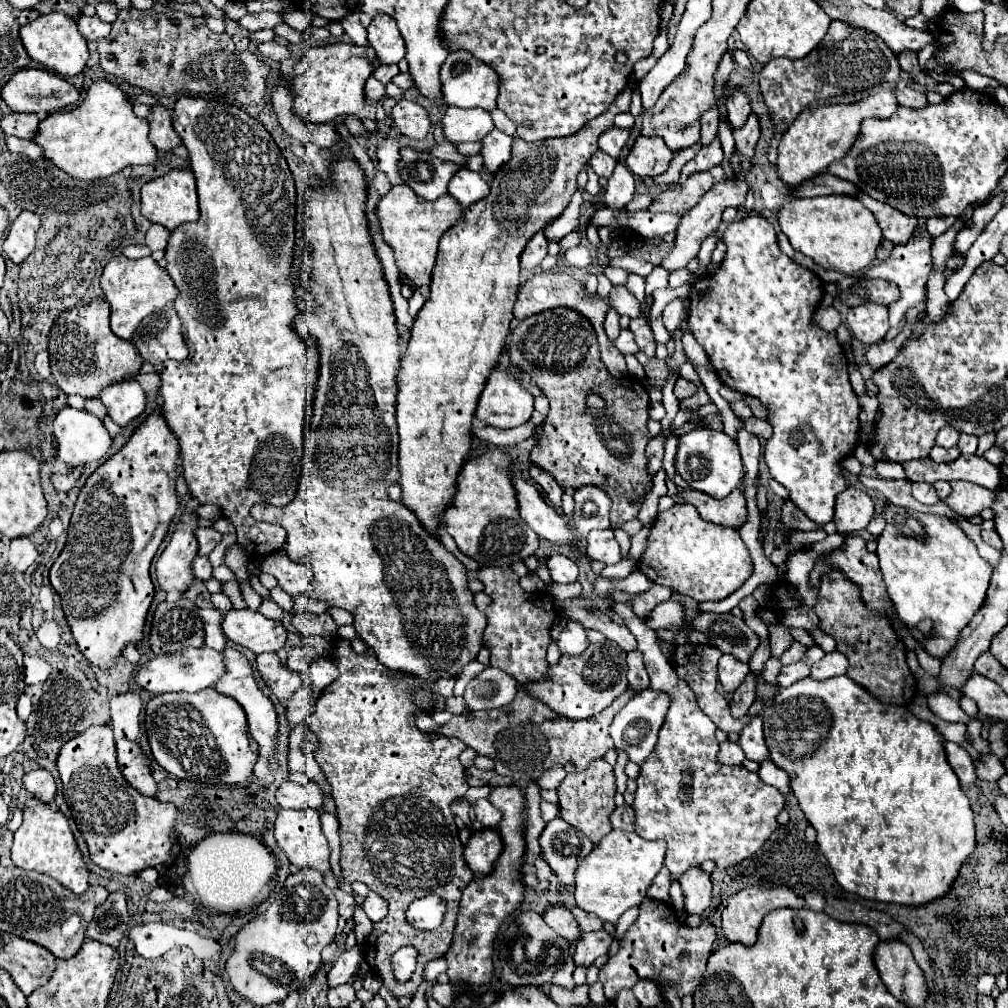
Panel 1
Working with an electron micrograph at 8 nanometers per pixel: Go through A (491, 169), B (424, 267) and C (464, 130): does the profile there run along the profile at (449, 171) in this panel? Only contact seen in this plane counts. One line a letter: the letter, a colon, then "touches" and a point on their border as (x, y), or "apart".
A: apart
B: touches (422, 196)
C: apart

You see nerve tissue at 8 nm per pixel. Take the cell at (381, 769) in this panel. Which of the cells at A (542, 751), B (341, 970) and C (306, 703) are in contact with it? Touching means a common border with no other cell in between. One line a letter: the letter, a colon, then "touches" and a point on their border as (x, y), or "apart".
A: touches (454, 736)
B: touches (363, 953)
C: touches (312, 710)

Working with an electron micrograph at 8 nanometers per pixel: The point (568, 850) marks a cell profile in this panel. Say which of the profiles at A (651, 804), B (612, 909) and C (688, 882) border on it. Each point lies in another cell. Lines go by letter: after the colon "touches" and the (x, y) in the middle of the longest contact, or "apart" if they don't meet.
A: apart
B: touches (580, 862)
C: apart

